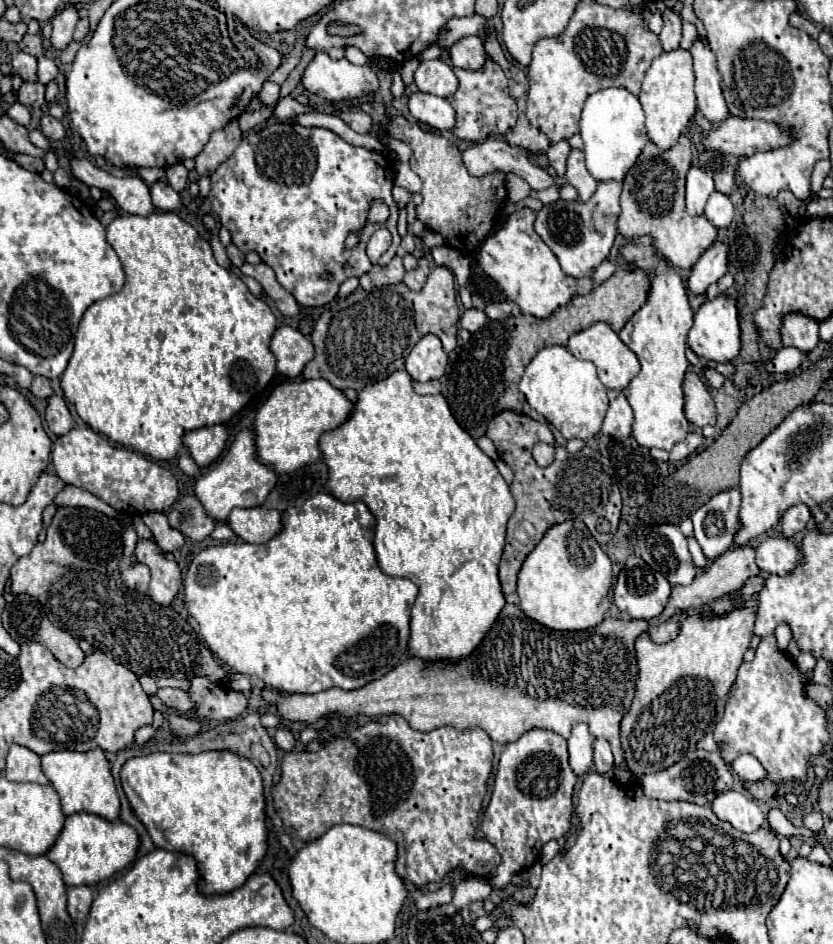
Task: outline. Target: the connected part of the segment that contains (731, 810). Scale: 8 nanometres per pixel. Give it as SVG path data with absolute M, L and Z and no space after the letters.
M727 790L719 794L713 800L711 808L719 820L729 822L741 832L755 832L765 824L765 814L761 812L759 804L737 790Z

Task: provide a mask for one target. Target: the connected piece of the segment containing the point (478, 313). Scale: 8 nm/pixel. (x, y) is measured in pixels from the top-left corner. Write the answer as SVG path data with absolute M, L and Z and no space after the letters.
M465 310L465 314L461 316L461 326L469 332L477 332L481 330L485 324L489 322L489 316L483 310Z

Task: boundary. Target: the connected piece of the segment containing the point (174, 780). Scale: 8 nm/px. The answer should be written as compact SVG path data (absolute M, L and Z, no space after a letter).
M219 750L201 754L155 752L141 758L129 758L121 768L121 786L135 816L143 822L157 848L183 852L197 860L201 894L227 894L237 890L257 870L267 852L263 780L253 762L239 758L239 754Z

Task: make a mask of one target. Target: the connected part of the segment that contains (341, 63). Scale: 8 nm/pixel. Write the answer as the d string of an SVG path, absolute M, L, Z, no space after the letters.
M325 52L315 54L301 82L309 92L331 102L361 98L379 88L377 74L369 64L355 66L347 58L331 60Z

